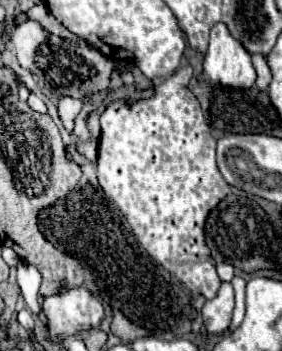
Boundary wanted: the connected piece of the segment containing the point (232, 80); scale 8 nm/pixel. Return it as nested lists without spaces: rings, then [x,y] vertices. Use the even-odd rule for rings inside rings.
[[[223,22],[211,30],[201,78],[223,88],[251,88],[255,84],[251,54],[229,34]]]

